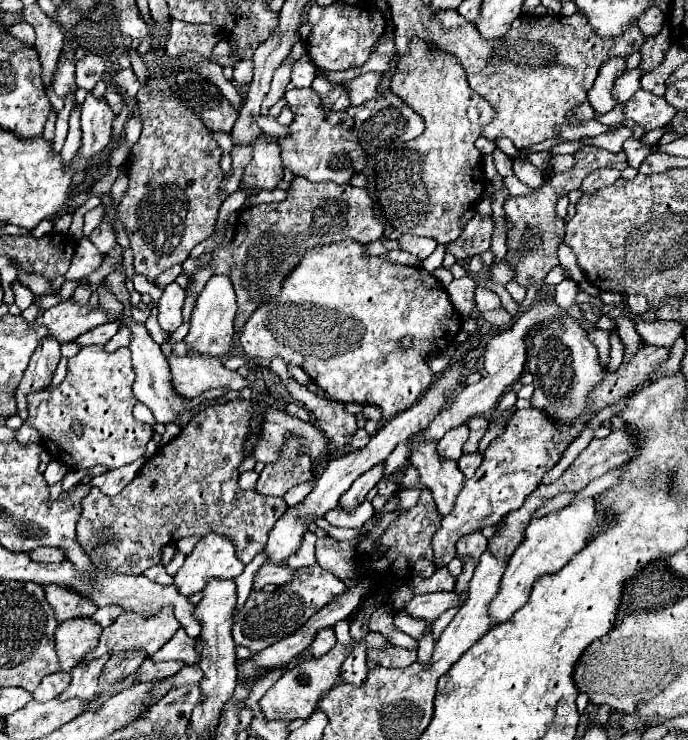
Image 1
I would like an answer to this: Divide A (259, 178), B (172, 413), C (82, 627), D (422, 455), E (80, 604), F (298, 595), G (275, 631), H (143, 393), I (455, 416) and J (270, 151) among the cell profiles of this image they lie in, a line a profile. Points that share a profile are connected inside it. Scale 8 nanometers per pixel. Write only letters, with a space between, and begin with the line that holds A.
A J
B H
C
D
E
F G
I

